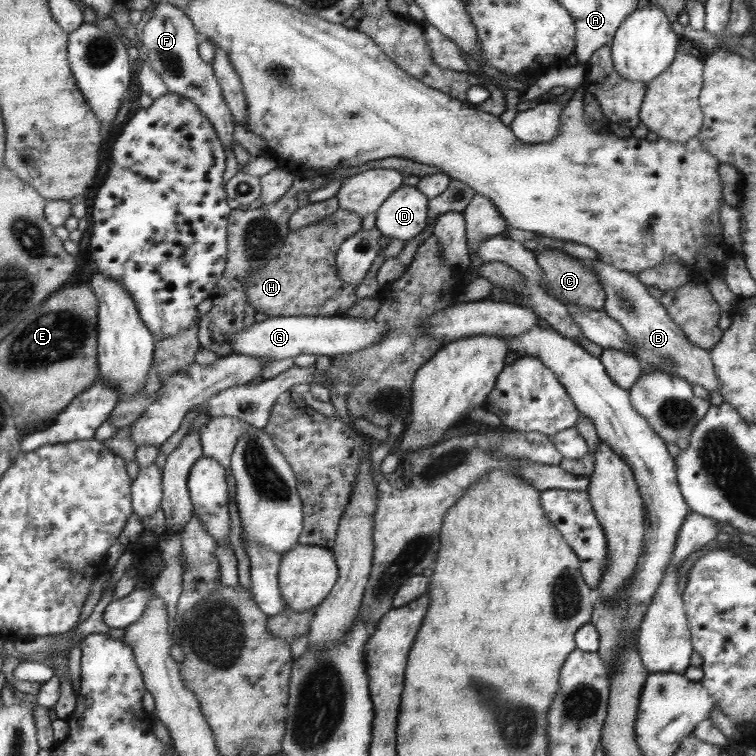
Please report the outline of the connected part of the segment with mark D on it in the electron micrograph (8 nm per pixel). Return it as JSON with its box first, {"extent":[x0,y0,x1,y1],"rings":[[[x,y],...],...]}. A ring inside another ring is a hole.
{"extent":[375,184,428,241],"rings":[[[402,184],[375,212],[375,227],[388,239],[409,241],[426,226],[428,202],[415,186]]]}

